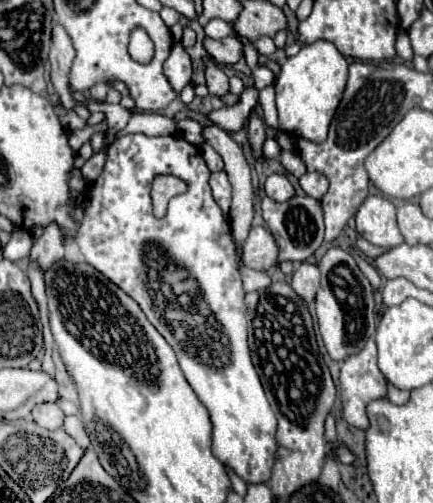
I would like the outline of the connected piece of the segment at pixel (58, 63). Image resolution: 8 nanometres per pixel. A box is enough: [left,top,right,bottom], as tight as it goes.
[49,21,75,107]

